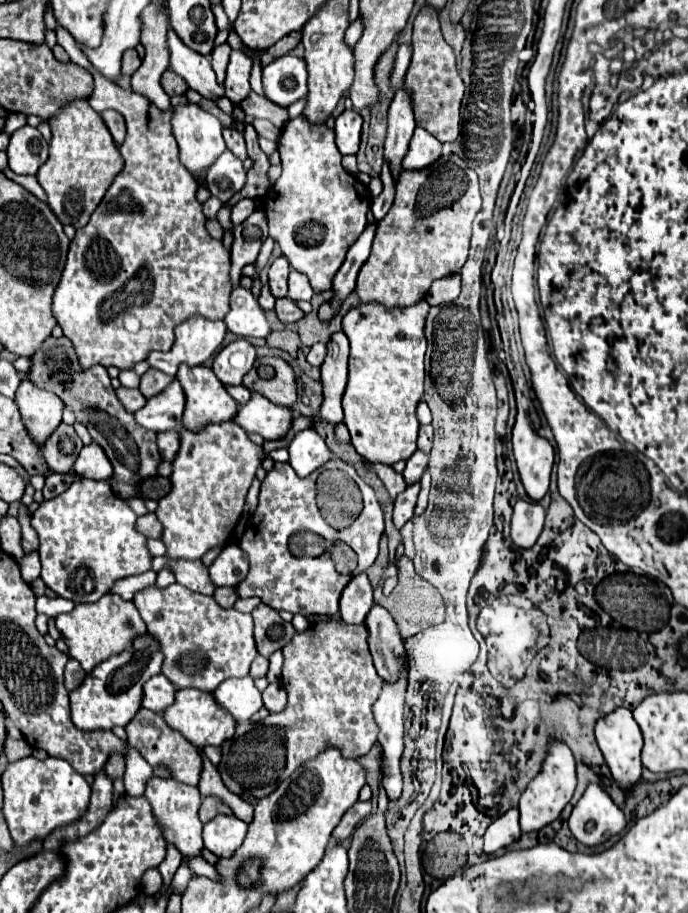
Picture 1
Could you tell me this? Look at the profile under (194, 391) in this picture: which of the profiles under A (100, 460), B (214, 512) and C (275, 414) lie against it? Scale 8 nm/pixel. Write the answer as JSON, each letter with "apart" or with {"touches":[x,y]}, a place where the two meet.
{"A":"apart","B":{"touches":[205,424]},"C":{"touches":[235,413]}}

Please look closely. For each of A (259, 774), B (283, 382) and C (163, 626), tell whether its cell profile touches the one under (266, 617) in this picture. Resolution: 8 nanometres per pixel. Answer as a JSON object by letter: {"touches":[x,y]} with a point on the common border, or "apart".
{"A":{"touches":[289,641]},"B":"apart","C":{"touches":[253,634]}}

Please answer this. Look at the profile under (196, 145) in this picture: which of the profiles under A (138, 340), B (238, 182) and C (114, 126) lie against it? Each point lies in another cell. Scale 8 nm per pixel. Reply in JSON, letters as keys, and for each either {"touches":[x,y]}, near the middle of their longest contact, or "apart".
{"A":{"touches":[178,148]},"B":{"touches":[213,163]},"C":"apart"}

